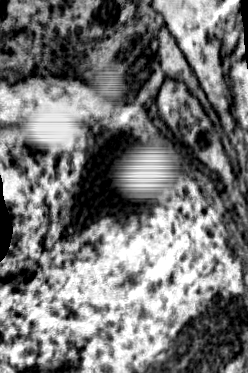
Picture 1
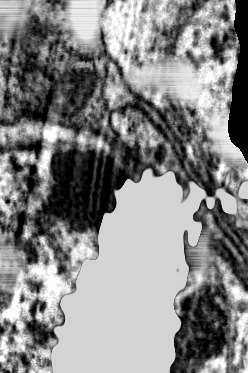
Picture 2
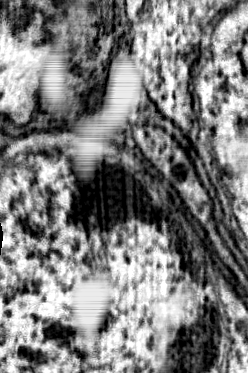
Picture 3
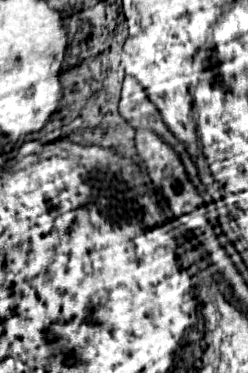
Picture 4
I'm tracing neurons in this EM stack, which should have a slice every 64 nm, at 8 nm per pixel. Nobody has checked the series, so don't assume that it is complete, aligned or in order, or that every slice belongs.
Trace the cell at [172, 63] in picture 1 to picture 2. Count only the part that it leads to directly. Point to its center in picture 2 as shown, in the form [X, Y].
[119, 95]

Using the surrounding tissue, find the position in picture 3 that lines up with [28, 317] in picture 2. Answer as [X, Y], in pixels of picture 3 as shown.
[43, 313]

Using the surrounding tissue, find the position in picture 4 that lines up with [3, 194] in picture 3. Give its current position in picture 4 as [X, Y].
[2, 193]

